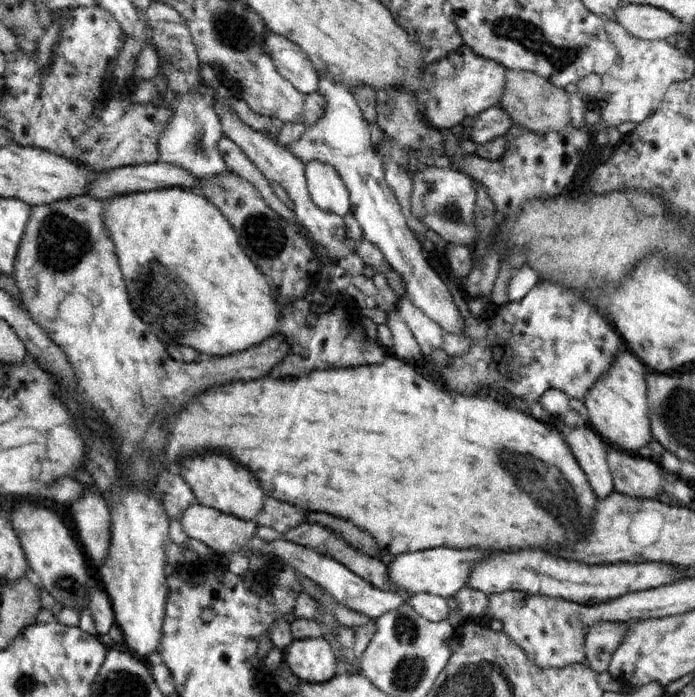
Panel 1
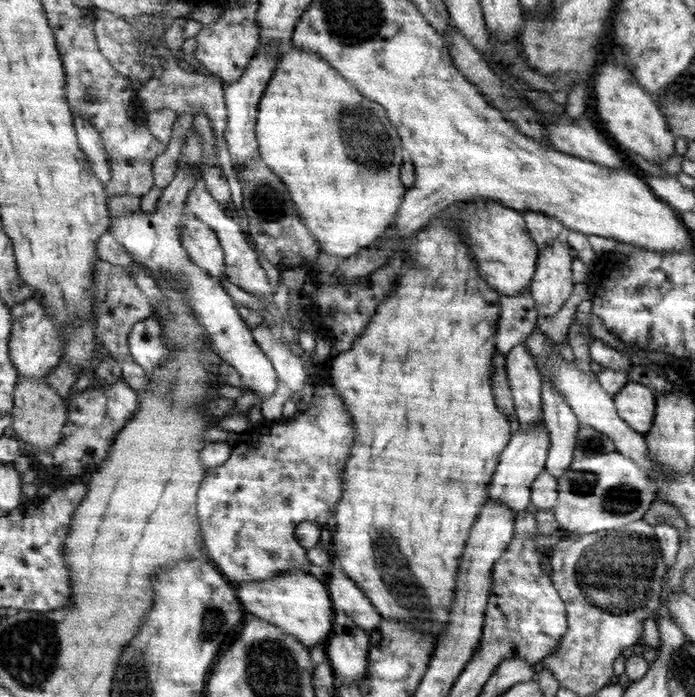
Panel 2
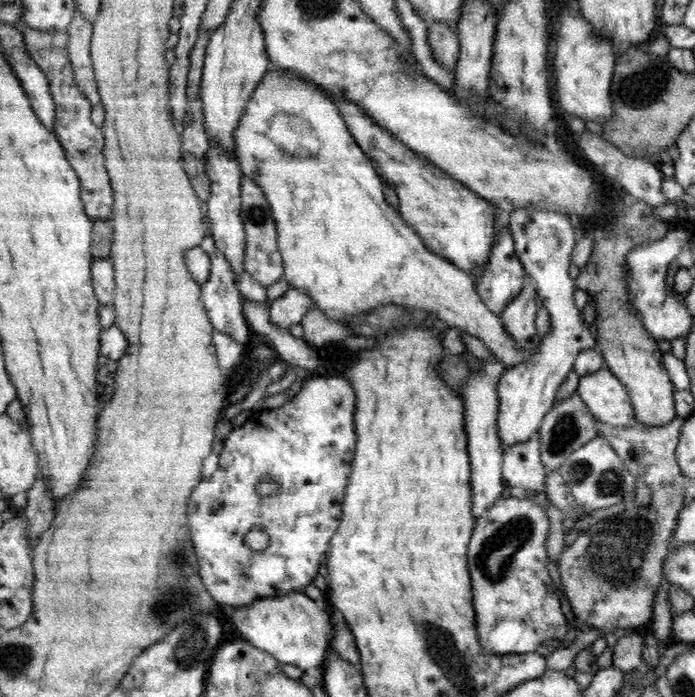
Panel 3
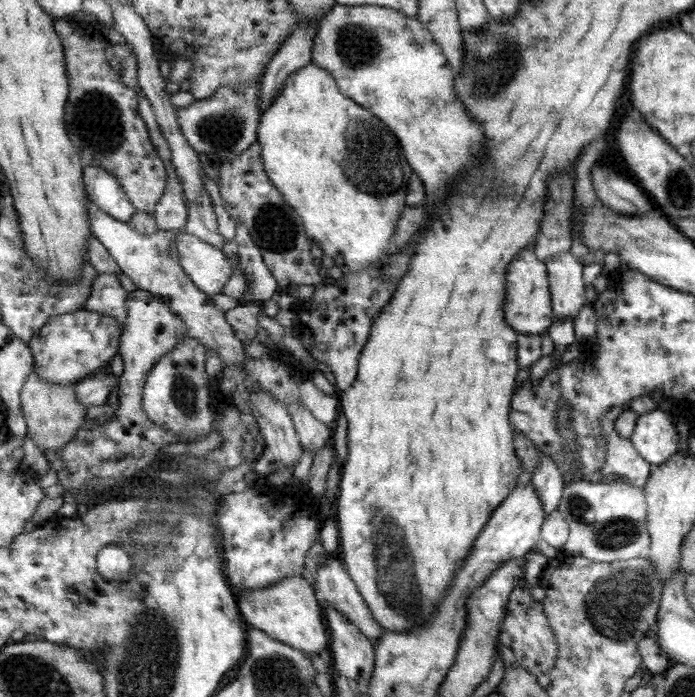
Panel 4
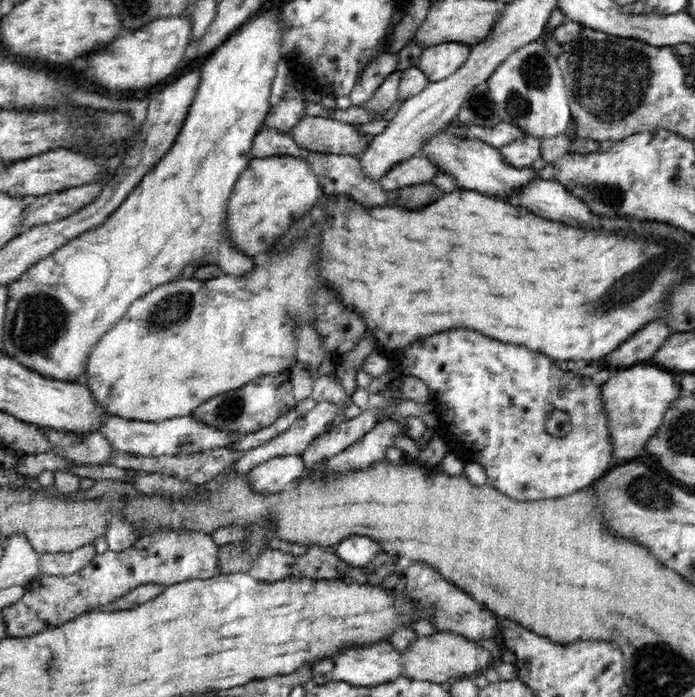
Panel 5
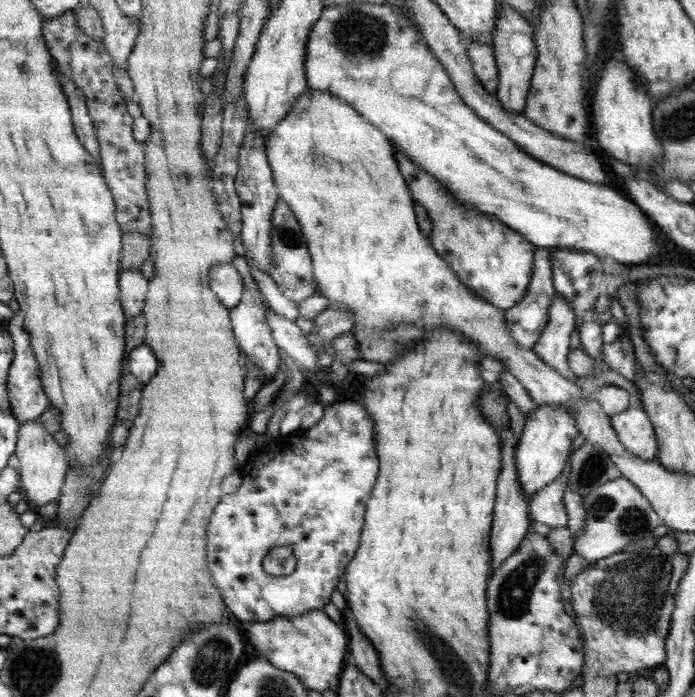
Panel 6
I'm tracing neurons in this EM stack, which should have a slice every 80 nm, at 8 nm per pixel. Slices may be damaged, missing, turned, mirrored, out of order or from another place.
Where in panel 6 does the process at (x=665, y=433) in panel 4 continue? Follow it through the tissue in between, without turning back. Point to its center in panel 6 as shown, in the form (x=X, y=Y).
(x=632, y=427)

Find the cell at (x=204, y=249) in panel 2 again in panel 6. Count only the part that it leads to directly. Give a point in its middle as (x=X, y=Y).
(x=227, y=283)

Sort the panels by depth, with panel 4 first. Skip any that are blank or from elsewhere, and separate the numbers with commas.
4, 1, 2, 5, 6, 3

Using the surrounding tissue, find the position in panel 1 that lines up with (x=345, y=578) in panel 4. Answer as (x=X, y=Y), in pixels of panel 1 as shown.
(x=559, y=435)

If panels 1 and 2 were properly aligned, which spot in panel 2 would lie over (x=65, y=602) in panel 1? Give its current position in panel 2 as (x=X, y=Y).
(x=681, y=157)

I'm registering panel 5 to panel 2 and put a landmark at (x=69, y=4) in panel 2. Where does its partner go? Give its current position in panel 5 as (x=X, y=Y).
(x=19, y=605)

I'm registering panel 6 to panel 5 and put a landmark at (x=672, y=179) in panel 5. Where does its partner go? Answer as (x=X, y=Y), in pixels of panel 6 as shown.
(x=529, y=666)

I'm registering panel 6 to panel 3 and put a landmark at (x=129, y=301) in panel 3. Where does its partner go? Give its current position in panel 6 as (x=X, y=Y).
(x=160, y=320)

